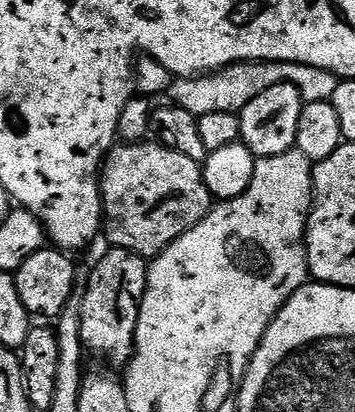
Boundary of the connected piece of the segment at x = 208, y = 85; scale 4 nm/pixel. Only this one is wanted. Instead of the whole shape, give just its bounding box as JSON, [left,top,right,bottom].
[171,61,339,116]

